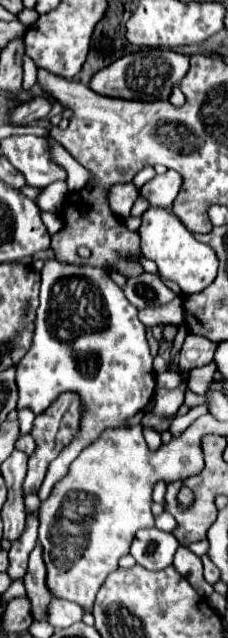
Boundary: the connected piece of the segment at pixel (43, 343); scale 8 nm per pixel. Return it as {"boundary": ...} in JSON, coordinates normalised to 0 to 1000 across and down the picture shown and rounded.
{"boundary":[[[241,404],[197,408],[145,539],[75,571],[75,643],[127,639],[162,652],[259,618],[320,614],[355,627],[364,652],[346,680],[206,734],[206,746],[162,771],[180,787],[224,774],[232,759],[294,743],[311,721],[373,699],[417,693],[452,674],[557,671],[557,658],[671,624],[680,589],[662,567],[636,511],[601,498],[601,483],[557,473],[539,455],[487,439],[461,420],[294,414]]]}

